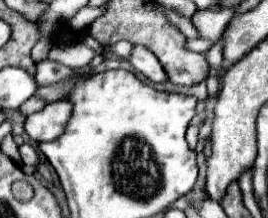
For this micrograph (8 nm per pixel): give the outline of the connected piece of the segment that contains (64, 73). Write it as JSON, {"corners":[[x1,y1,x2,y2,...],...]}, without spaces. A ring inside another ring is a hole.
{"corners":[[42,60,36,64,36,80,40,82,40,86,50,86,52,82,60,82,64,78,70,78,74,72,58,62,52,60]]}

